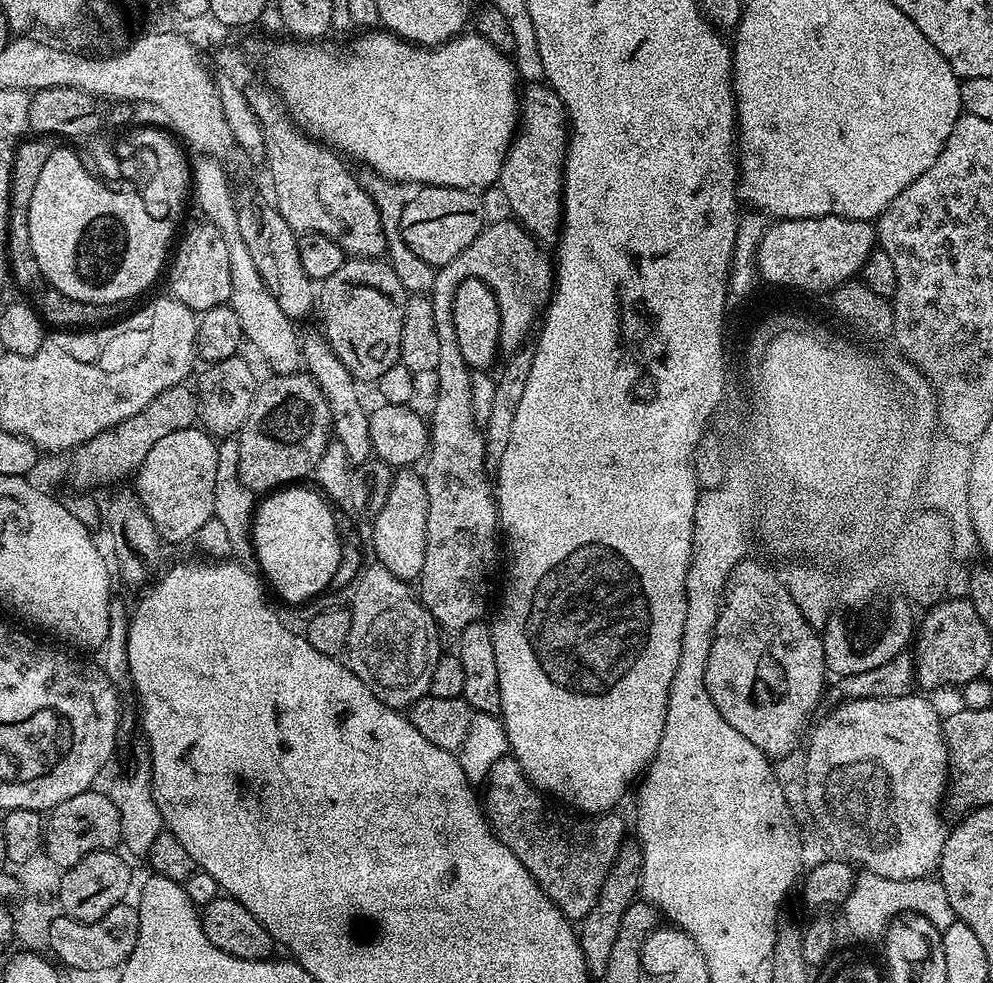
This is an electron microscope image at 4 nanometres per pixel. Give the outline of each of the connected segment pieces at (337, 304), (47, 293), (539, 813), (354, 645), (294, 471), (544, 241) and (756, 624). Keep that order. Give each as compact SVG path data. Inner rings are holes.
M348 258L342 266L338 266L335 274L330 274L318 288L318 316L324 323L322 335L334 354L350 370L357 382L375 382L390 370L390 366L400 363L400 347L402 346L402 318L406 314L406 302L410 293L398 282L398 274L394 274L391 264L380 258Z
M39 134L24 138L15 145L13 154L13 173L10 176L10 208L8 226L8 270L11 283L17 284L24 292L32 292L31 303L40 314L41 320L52 330L91 330L93 328L105 328L107 324L116 324L131 316L134 311L133 301L106 302L95 304L94 302L78 302L74 298L66 298L62 290L54 290L50 282L42 274L38 266L38 258L34 258L34 250L30 246L30 234L28 233L28 207L30 206L30 194L34 194L34 182L38 182L38 174L42 174L50 154L58 147L57 137L42 136Z
M507 754L494 763L493 768L488 773L484 796L482 792L482 807L488 817L488 823L492 825L492 830L496 837L510 850L514 850L514 858L530 870L534 882L543 892L551 898L554 906L569 920L579 922L594 906L602 890L606 878L610 874L612 864L616 861L616 856L626 843L624 837L624 820L616 816L615 811L603 814L571 814L567 816L559 807L551 808L547 804L545 793L538 791L526 778L522 766L517 762L515 756Z
M378 562L373 563L373 568L365 567L354 585L354 598L350 605L350 638L346 649L347 666L386 706L407 710L430 693L430 678L434 678L434 666L438 666L442 655L442 629L426 610L413 585L398 579Z
M299 370L268 378L259 381L252 409L236 440L238 472L254 494L268 494L303 481L303 476L311 477L334 436L330 406L311 376Z
M546 82L528 84L520 92L520 118L512 145L502 162L498 189L508 199L508 208L519 225L541 245L555 245L559 241L564 222L564 156L568 152L570 125L562 98Z
M752 558L743 559L724 588L724 602L716 623L714 642L706 666L706 690L718 712L738 734L750 738L768 757L788 756L800 744L800 735L809 727L808 715L824 692L824 641L821 633L802 618L788 588L776 584L772 569Z

